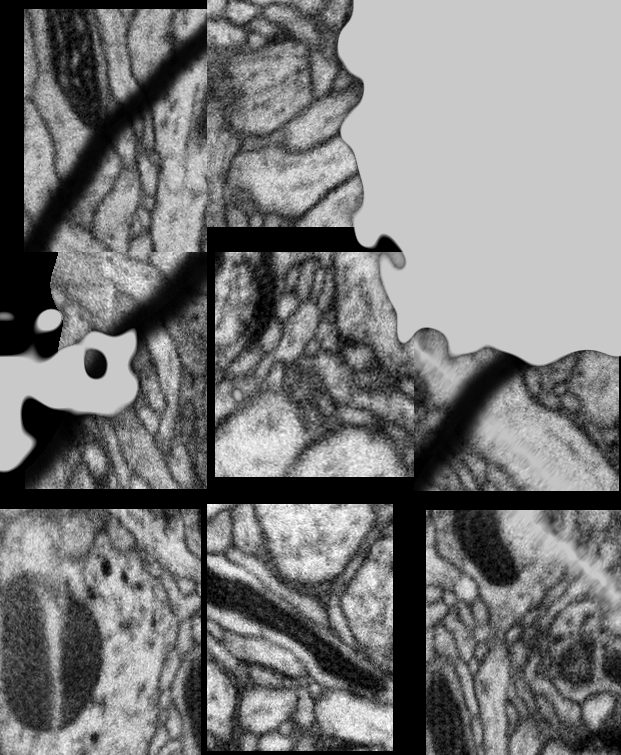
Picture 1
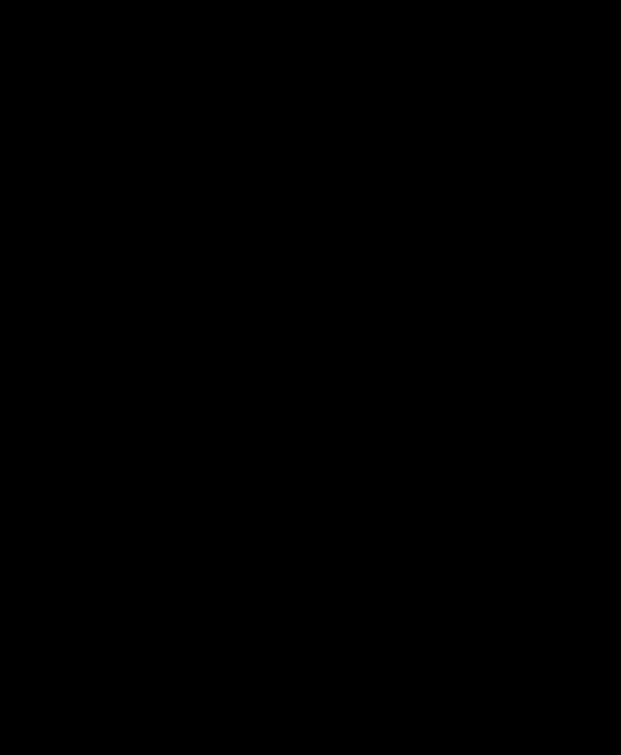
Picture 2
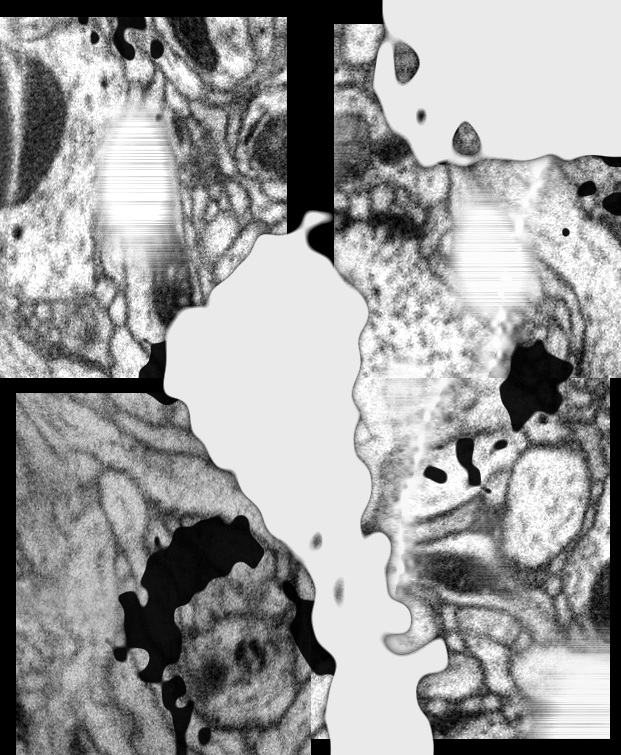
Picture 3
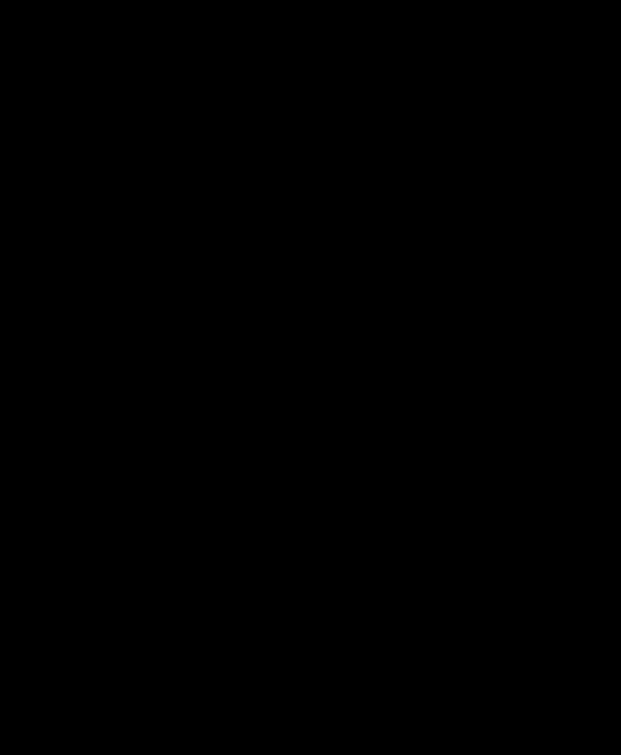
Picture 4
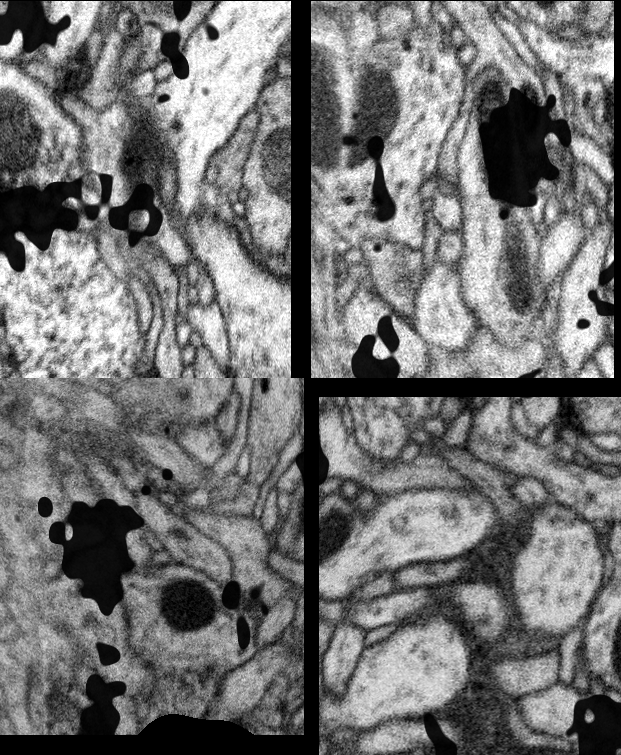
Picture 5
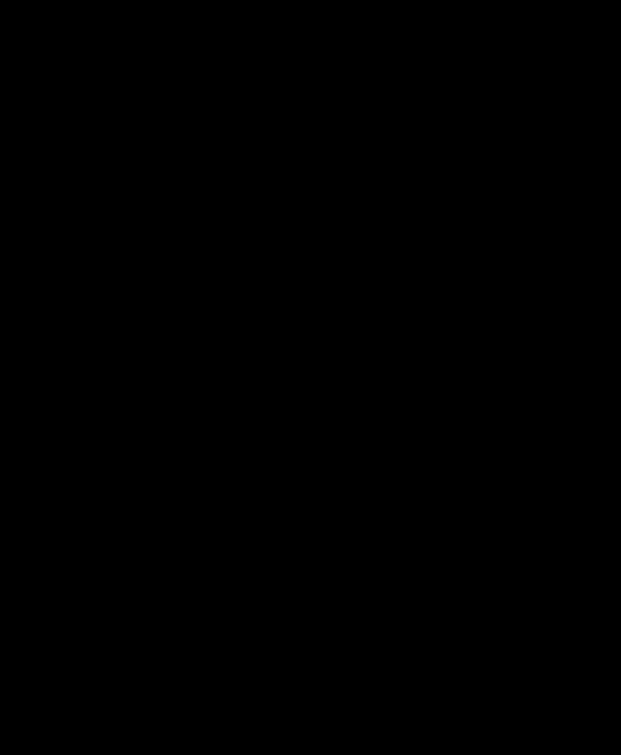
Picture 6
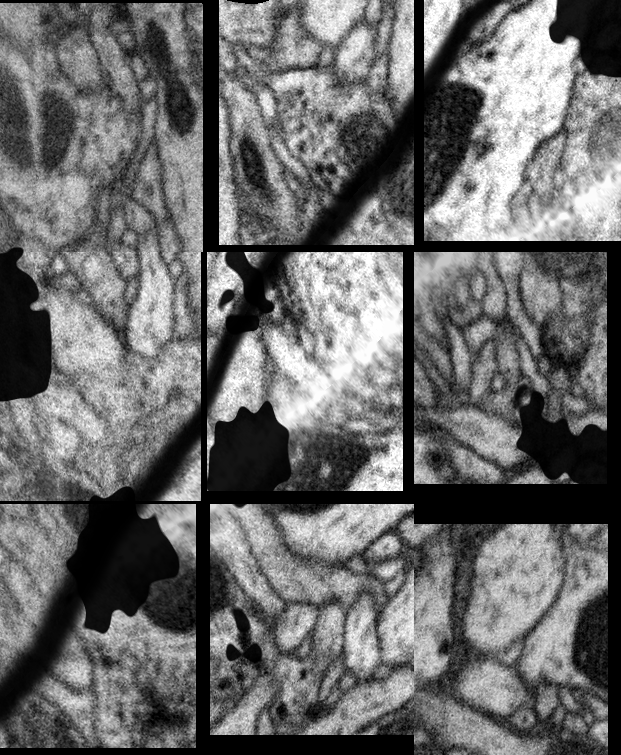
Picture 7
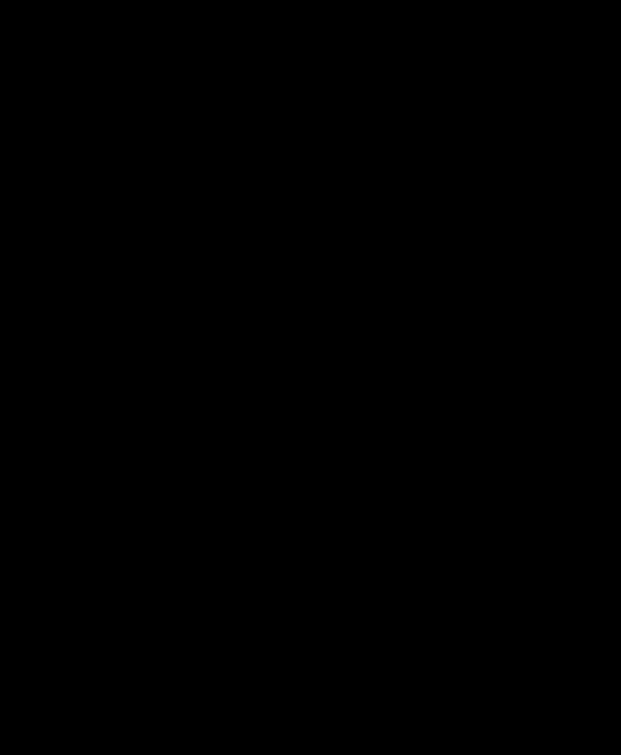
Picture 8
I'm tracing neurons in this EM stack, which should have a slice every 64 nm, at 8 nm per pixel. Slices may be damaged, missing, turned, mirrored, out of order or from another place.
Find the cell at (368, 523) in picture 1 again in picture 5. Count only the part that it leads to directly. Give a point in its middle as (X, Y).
(561, 573)

